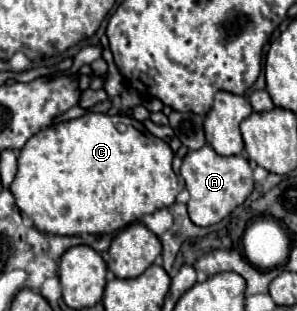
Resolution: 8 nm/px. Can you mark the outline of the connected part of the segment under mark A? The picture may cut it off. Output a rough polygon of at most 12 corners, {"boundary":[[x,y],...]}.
{"boundary":[[189,151],[181,177],[189,217],[219,223],[253,191],[241,155]]}

